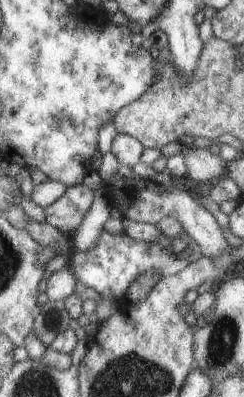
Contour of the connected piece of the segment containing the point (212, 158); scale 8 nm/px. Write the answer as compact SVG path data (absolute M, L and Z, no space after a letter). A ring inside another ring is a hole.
M188 142L182 143L180 153L187 168L186 176L197 182L213 182L225 174L225 160L221 155L213 155L206 148L192 148Z

